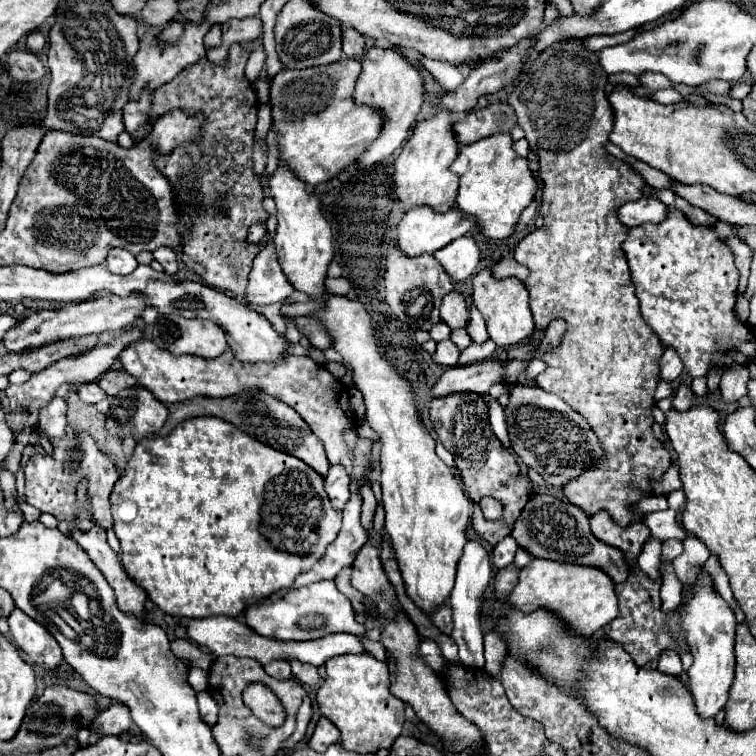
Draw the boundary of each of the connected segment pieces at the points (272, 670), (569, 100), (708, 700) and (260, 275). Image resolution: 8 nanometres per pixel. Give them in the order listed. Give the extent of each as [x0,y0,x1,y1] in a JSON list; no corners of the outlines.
[[266,661,292,679],[508,37,672,525],[680,567,736,717],[246,215,294,305]]

